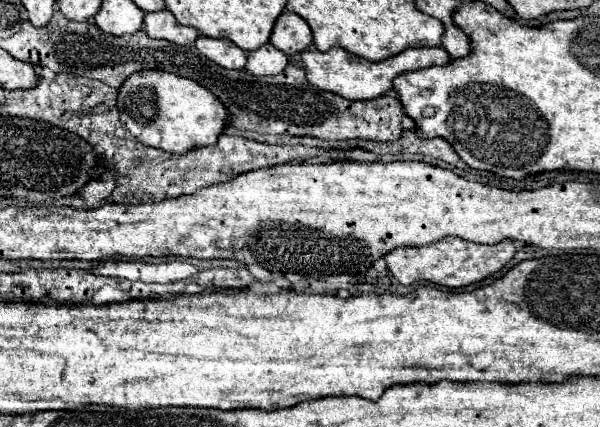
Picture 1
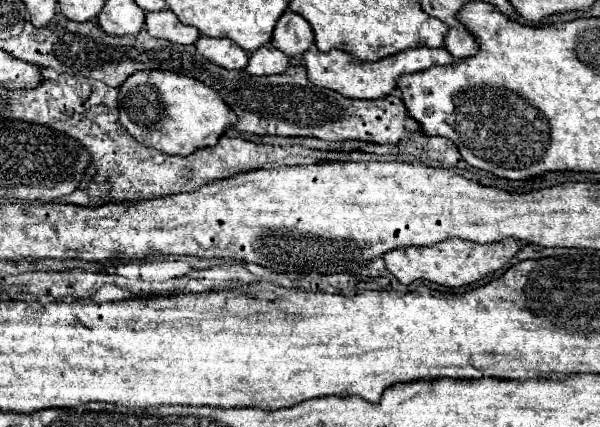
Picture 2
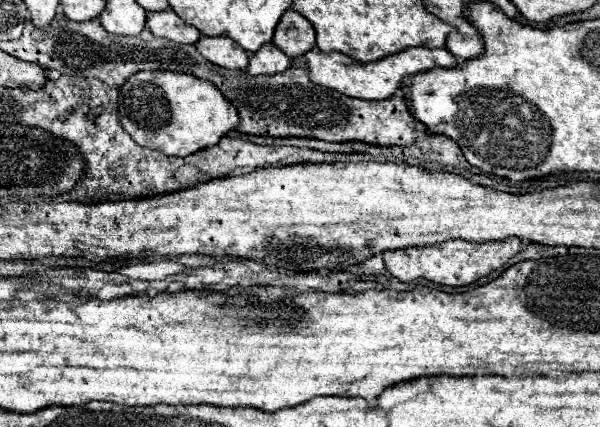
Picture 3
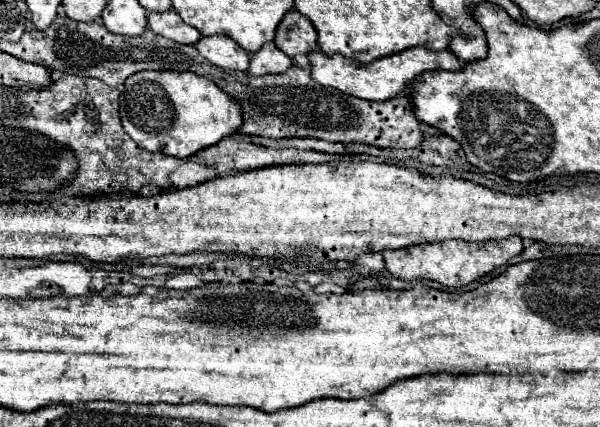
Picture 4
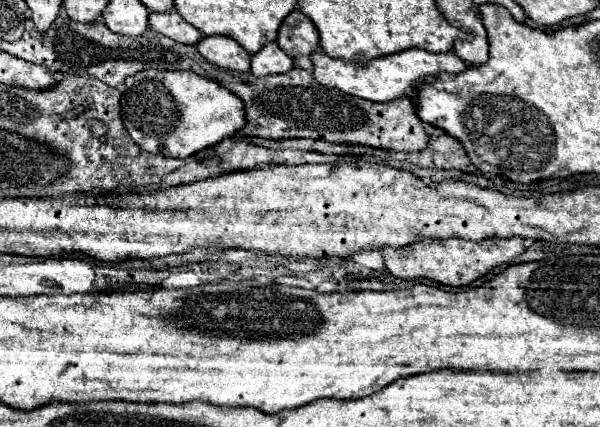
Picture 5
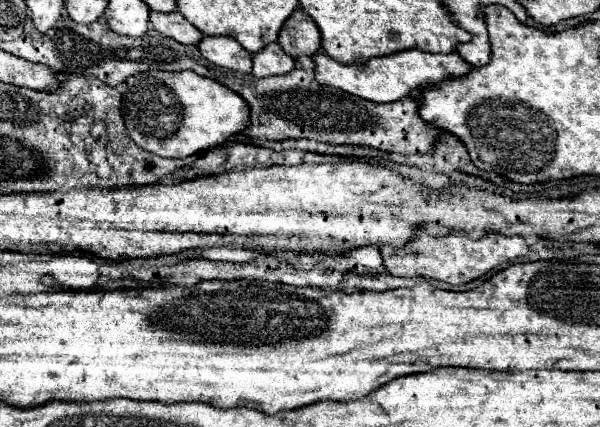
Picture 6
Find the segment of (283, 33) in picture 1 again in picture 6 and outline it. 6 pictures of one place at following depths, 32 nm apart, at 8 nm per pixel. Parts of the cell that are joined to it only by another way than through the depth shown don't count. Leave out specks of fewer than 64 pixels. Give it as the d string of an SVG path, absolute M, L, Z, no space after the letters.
M298 8L284 22L278 34L278 44L292 58L298 58L302 54L312 56L320 48L320 30L316 28L314 20Z

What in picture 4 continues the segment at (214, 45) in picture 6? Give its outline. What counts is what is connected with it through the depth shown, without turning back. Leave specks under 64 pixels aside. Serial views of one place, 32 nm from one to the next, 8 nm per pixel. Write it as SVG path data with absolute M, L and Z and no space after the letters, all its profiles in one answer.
M202 36L196 42L198 52L212 64L228 70L248 70L248 52L240 48L234 40L228 40L228 36Z

